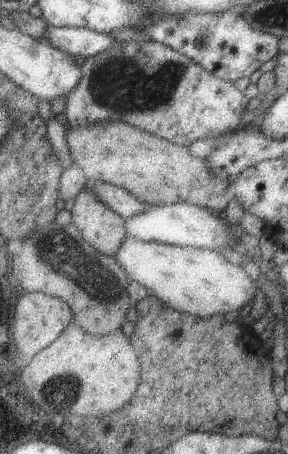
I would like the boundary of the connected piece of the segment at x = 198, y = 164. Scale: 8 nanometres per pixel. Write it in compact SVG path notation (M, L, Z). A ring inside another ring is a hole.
M100 121L89 127L71 127L66 136L71 160L84 171L88 180L104 181L125 188L132 193L132 196L147 205L188 203L224 214L229 204L227 190L229 190L230 182L228 179L215 175L206 160L193 156L189 147L174 144L172 141L144 132L122 121Z

